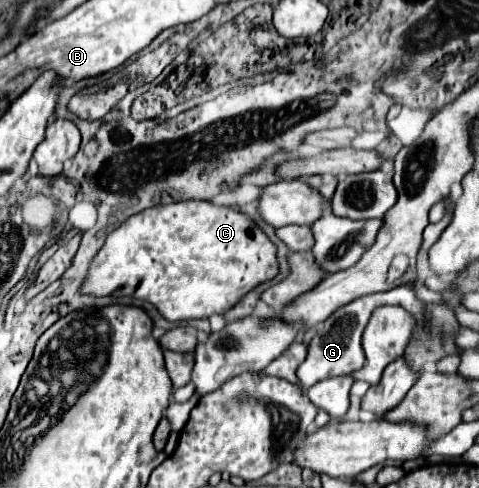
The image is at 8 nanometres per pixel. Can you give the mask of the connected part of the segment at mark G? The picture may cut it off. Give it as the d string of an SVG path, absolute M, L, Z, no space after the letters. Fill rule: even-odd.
M403 283L397 285L395 289L389 291L381 291L381 293L371 293L371 295L363 295L343 307L339 307L325 323L317 325L309 343L309 353L307 359L297 367L297 377L303 383L303 387L311 387L321 379L333 377L333 375L349 375L353 371L357 371L359 367L363 367L363 331L373 315L373 311L377 307L383 305L391 305L391 307L403 307L413 319L415 319L415 327L417 329L427 329L429 325L429 315L427 315L427 305L423 301L417 299L413 283Z

